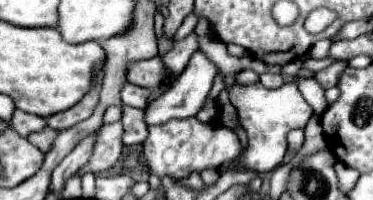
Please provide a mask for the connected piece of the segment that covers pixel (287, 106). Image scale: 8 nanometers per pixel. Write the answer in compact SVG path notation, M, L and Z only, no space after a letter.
M289 82L277 90L269 90L261 84L253 84L253 86L235 84L229 90L229 100L237 108L241 126L245 128L247 140L249 140L245 154L241 158L233 160L231 166L243 162L245 166L249 166L255 172L269 172L269 170L277 168L287 150L287 132L293 128L303 128L307 124L307 120L313 116L313 108L301 96L297 82Z

